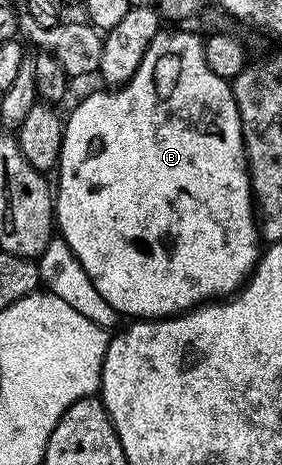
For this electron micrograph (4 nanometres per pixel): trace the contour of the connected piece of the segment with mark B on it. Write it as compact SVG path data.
M163 28L151 40L139 64L139 68L129 82L116 88L100 88L89 94L64 119L65 131L59 160L55 171L55 230L71 248L71 252L83 264L83 272L91 276L91 284L99 288L99 296L117 310L118 315L129 320L152 320L171 318L183 314L194 306L208 304L214 300L224 300L237 293L257 265L259 249L259 218L255 213L253 189L249 183L249 166L245 162L245 145L239 120L239 108L235 104L232 85L226 79L215 76L207 68L205 44L202 35L192 34L185 28Z

